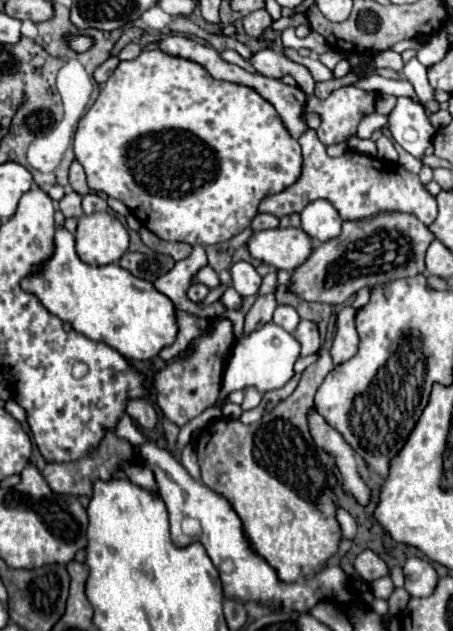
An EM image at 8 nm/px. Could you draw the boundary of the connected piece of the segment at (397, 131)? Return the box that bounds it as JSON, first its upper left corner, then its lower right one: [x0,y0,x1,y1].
[388,96,434,158]

